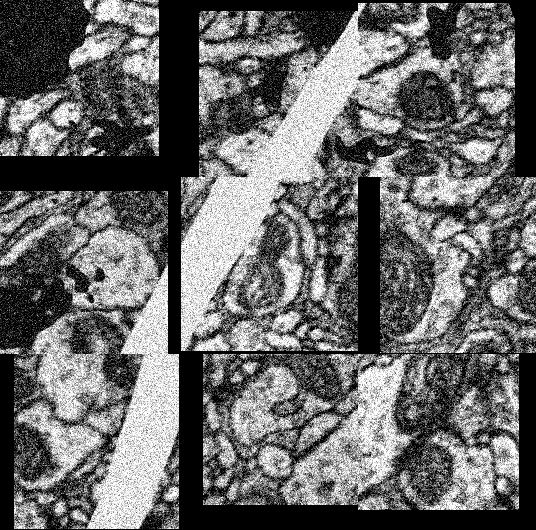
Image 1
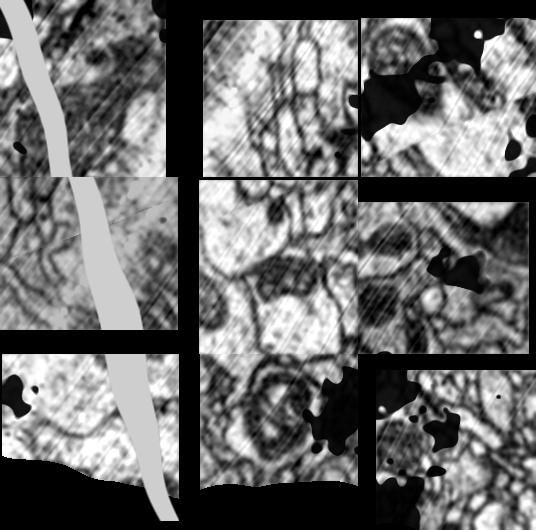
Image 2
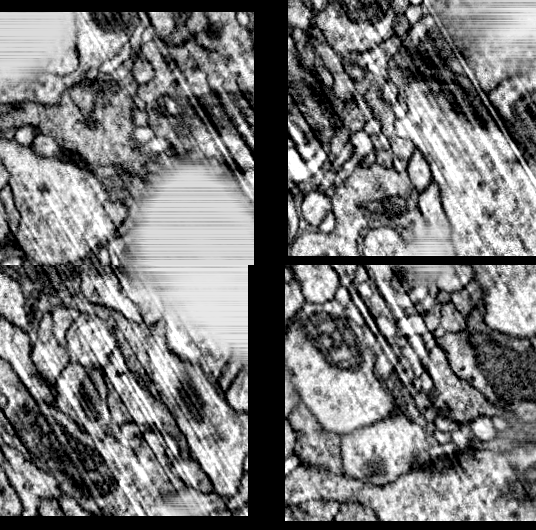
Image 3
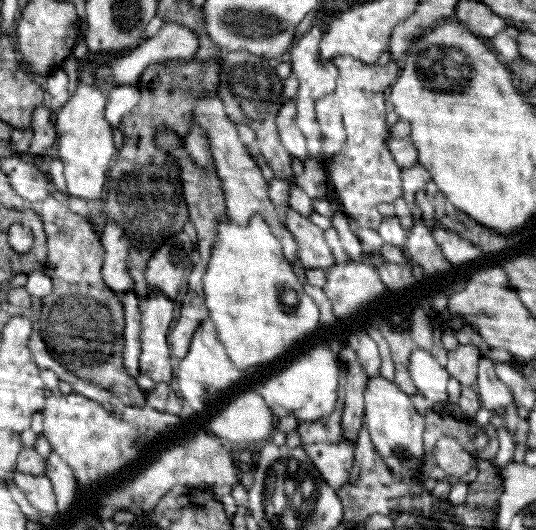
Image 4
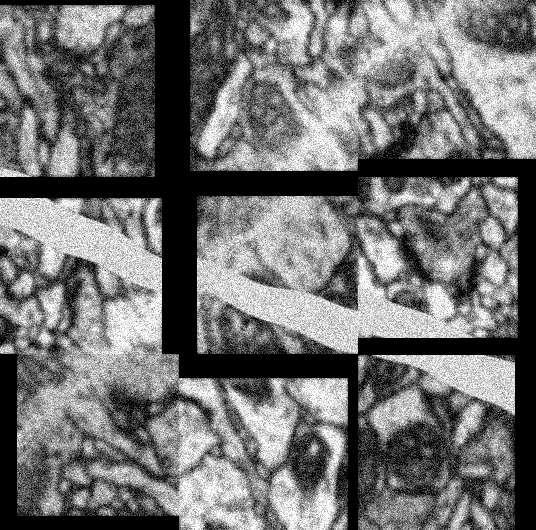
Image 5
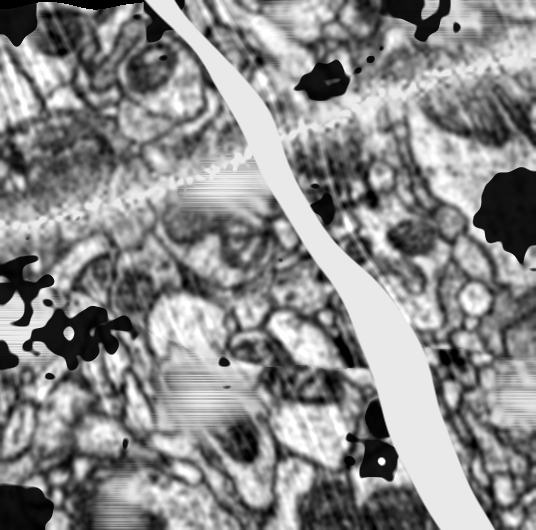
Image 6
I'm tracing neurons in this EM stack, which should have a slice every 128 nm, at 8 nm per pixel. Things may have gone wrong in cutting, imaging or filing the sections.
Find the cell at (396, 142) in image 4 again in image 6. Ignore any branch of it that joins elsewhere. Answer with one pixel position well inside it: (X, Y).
(262, 34)

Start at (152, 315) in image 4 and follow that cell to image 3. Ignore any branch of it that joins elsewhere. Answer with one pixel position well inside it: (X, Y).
(82, 393)

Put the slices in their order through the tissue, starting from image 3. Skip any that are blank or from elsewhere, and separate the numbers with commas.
3, 1, 6, 5, 2, 4

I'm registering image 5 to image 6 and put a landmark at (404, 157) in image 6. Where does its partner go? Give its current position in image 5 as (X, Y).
(452, 78)

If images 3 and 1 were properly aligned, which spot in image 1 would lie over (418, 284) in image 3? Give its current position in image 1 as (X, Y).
(259, 429)

